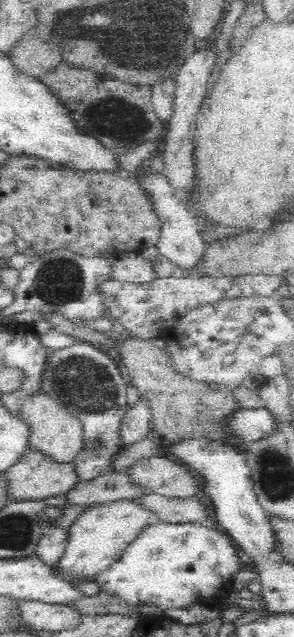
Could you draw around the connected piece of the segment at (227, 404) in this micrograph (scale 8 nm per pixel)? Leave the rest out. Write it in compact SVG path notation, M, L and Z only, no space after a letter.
M130 337L113 347L121 356L137 395L148 400L153 417L152 429L158 431L162 438L172 444L186 441L220 442L246 455L248 443L234 436L229 429L234 413L242 409L234 401L230 388L182 375L173 367L170 354L159 342Z

